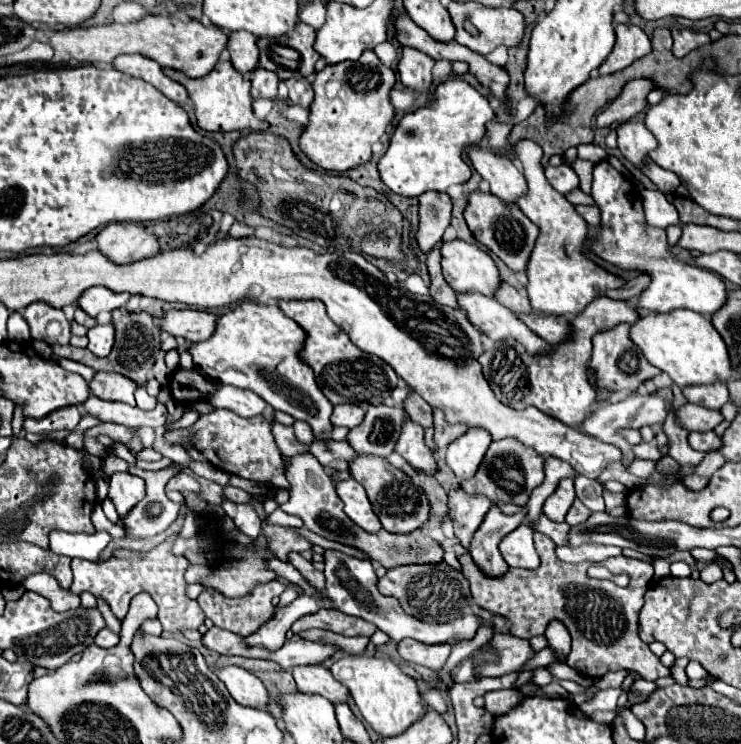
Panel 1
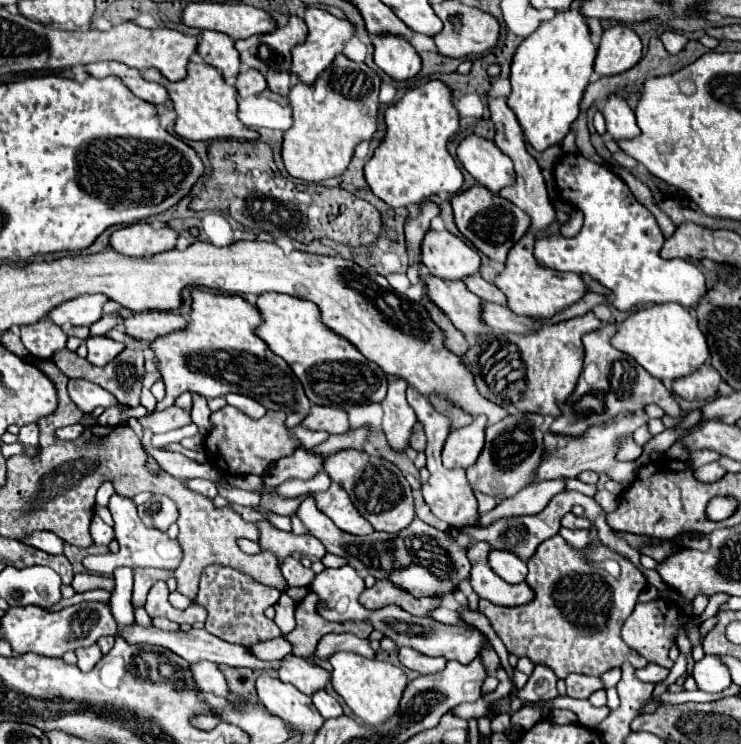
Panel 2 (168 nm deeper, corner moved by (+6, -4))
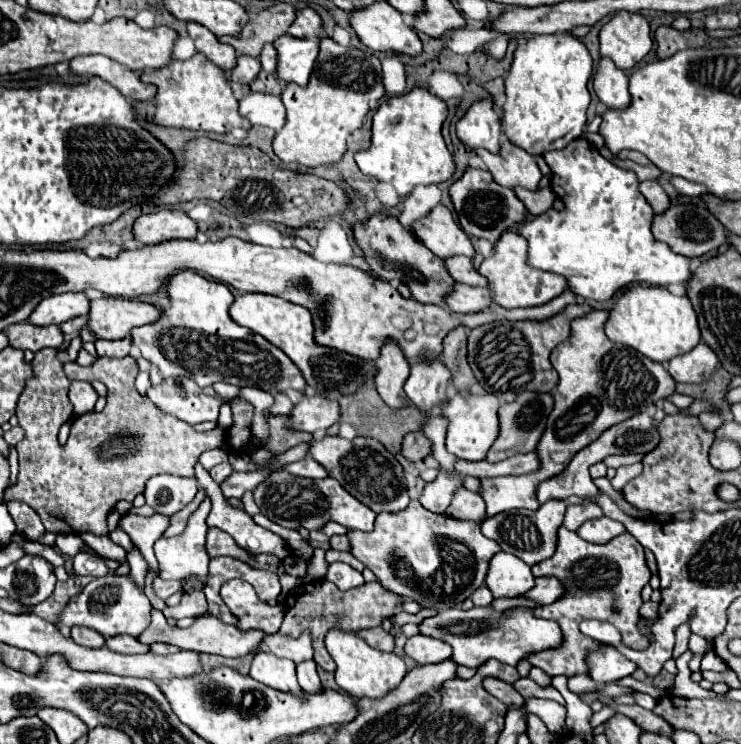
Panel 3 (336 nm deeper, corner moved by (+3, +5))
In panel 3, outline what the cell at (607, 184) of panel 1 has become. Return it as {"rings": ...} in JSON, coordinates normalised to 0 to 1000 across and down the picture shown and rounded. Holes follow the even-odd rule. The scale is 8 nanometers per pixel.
{"rings":[[[788,185],[775,188],[761,202],[734,204],[734,215],[745,228],[745,255],[758,269],[761,280],[756,285],[737,282],[734,288],[710,296],[699,304],[699,315],[713,323],[713,347],[710,352],[718,360],[748,366],[764,374],[767,390],[777,398],[799,403],[821,403],[826,395],[848,382],[877,382],[877,384],[901,384],[910,379],[926,382],[934,371],[928,360],[928,347],[910,341],[896,325],[888,325],[880,317],[880,280],[872,274],[872,266],[861,255],[861,239],[853,228],[842,228],[794,194]]]}

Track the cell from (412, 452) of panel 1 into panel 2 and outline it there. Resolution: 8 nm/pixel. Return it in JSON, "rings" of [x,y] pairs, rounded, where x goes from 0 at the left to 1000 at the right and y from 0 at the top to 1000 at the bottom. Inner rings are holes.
{"rings":[[[536,509],[536,512],[525,515],[522,534],[514,539],[517,552],[520,552],[514,577],[517,577],[525,598],[533,606],[552,606],[555,577],[557,577],[557,571],[563,566],[557,550],[547,539],[549,520],[552,517],[544,509]]]}

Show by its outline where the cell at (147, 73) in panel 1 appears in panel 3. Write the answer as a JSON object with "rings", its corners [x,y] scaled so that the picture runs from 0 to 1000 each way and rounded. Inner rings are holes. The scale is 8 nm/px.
{"rings":[[[105,75],[94,81],[94,97],[103,102],[132,102],[140,110],[151,113],[154,118],[167,126],[173,134],[202,134],[211,126],[211,118],[194,113],[181,97],[167,91],[165,86],[143,78],[143,75]]]}

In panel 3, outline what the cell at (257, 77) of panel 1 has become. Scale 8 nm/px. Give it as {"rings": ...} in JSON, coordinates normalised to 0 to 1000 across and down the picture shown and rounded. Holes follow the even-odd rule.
{"rings":[[[324,73],[318,89],[313,91],[310,108],[313,108],[313,110],[321,108],[324,113],[337,113],[340,108],[345,108],[348,97],[351,97],[351,81],[343,78],[343,75],[329,75],[329,73]]]}

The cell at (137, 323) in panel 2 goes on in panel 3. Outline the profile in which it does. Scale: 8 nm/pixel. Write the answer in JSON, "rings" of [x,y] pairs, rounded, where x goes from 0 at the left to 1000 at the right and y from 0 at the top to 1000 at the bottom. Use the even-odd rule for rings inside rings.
{"rings":[[[135,401],[121,406],[116,441],[135,457],[162,457],[178,441],[213,430],[216,417],[205,409],[173,401]]]}

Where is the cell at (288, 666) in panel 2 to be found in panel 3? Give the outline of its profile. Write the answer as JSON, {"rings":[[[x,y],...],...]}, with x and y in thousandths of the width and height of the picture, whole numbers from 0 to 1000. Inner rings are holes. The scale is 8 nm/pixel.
{"rings":[[[410,847],[402,858],[394,855],[383,855],[383,852],[359,852],[356,855],[356,868],[378,882],[378,884],[389,884],[394,890],[408,890],[408,887],[421,887],[421,863],[418,863],[418,849]]]}

